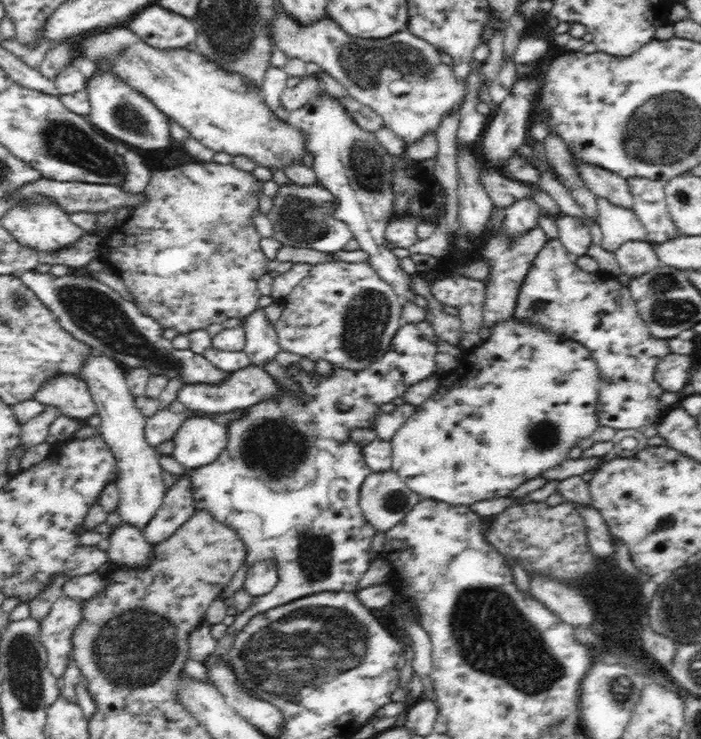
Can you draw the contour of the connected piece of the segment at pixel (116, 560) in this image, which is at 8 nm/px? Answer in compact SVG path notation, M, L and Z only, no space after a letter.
M121 522L109 534L108 558L114 566L130 569L146 569L153 561L152 544L146 540L140 528Z

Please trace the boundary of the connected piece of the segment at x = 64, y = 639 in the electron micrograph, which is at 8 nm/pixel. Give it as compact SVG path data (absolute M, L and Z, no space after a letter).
M61 596L52 604L48 616L40 620L38 639L46 647L47 667L56 678L64 676L70 652L73 652L72 630L76 630L78 622L82 620L82 601Z

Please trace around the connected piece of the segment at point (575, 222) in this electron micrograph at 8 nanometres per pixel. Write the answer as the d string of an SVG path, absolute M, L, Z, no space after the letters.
M560 214L555 217L558 226L558 239L573 257L586 255L592 244L590 228L578 217Z

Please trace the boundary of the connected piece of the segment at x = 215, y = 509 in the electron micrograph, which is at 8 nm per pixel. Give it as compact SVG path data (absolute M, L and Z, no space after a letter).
M426 320L419 324L408 324L403 322L398 333L392 338L391 346L388 352L381 357L381 360L374 362L368 368L362 368L360 372L355 370L348 370L347 368L333 367L333 375L331 377L322 377L316 372L308 374L303 368L296 368L292 366L288 369L284 368L284 371L300 385L300 391L302 396L296 396L295 392L289 392L285 388L280 386L280 394L274 396L272 400L262 400L258 404L252 404L248 408L244 409L244 416L241 420L227 424L228 428L228 440L226 442L226 448L222 450L220 456L210 464L204 464L204 466L198 466L198 468L190 469L190 483L192 483L192 500L194 500L197 510L209 512L218 522L233 528L236 534L240 536L240 539L244 541L244 548L246 550L246 556L244 556L244 567L251 567L258 561L268 560L277 565L278 584L272 588L268 593L264 593L262 596L255 596L250 603L250 606L234 616L233 624L227 626L226 634L240 632L246 624L250 622L252 616L260 614L260 612L266 612L270 608L276 608L280 604L288 604L292 600L300 600L304 596L312 596L316 592L350 592L354 593L357 590L357 584L360 582L364 573L369 569L372 562L370 558L370 546L372 544L372 538L376 531L374 527L365 519L364 513L359 505L359 492L362 488L364 480L371 473L370 468L366 464L363 457L363 447L352 442L350 440L350 432L354 428L374 428L374 420L376 415L380 413L381 404L392 402L394 398L402 397L407 388L411 385L419 383L424 378L439 374L436 365L436 354L438 350L438 337L434 333L433 325Z

